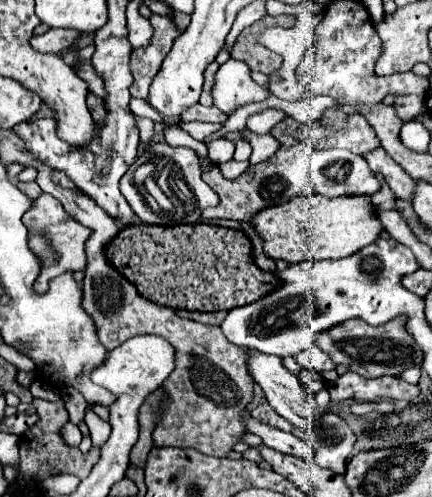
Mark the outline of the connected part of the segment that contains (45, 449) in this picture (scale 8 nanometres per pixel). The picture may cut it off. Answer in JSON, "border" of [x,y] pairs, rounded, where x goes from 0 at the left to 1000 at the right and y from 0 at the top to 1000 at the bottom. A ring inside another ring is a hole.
{"border":[[[79,805],[79,817],[88,825],[88,849],[46,877],[46,966],[97,966],[111,962],[125,950],[139,954],[171,954],[181,962],[199,962],[213,946],[213,938],[231,922],[231,901],[213,901],[204,913],[190,913],[181,901],[162,901],[148,893],[139,877],[139,861],[157,849],[157,829],[148,821],[148,809],[111,809],[111,805]]]}

